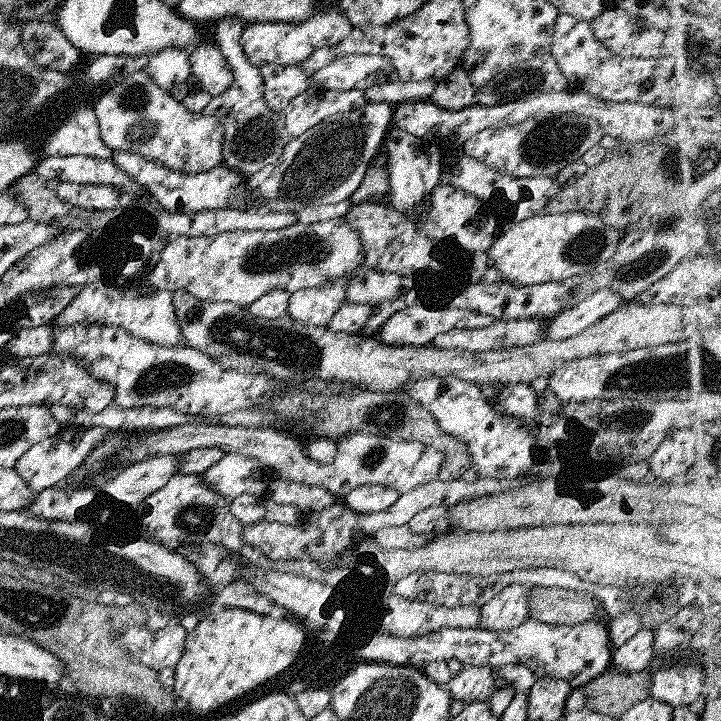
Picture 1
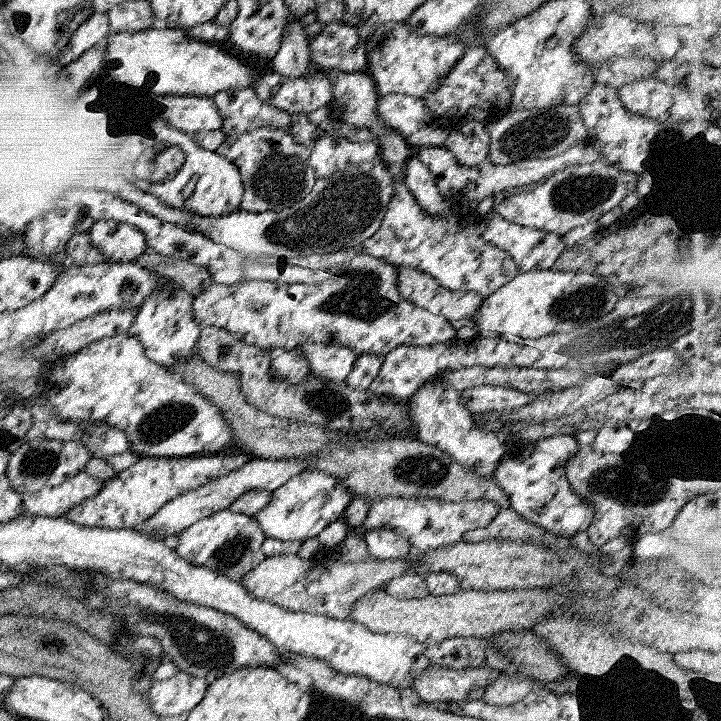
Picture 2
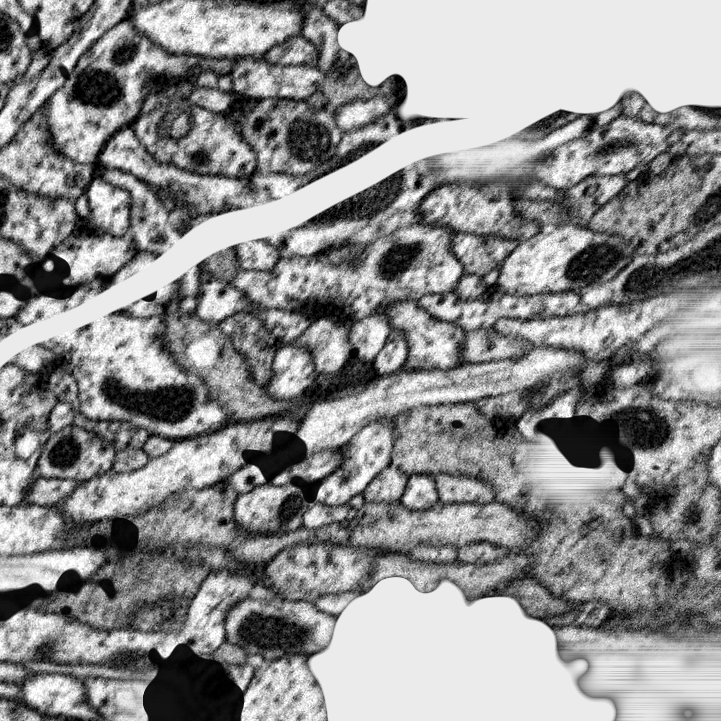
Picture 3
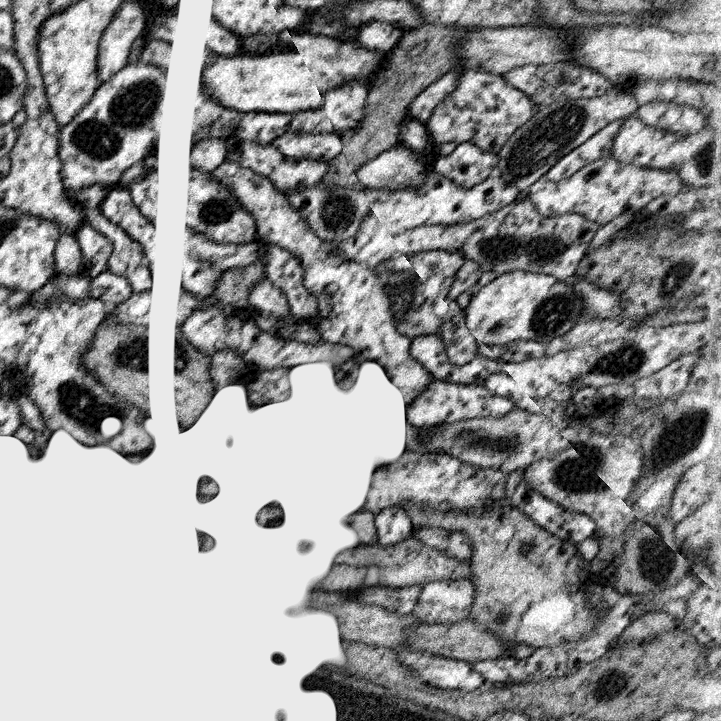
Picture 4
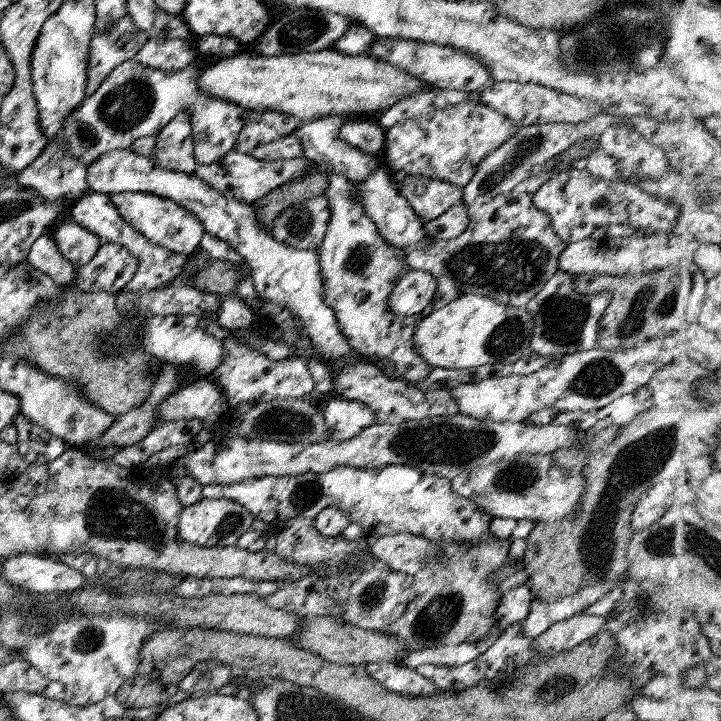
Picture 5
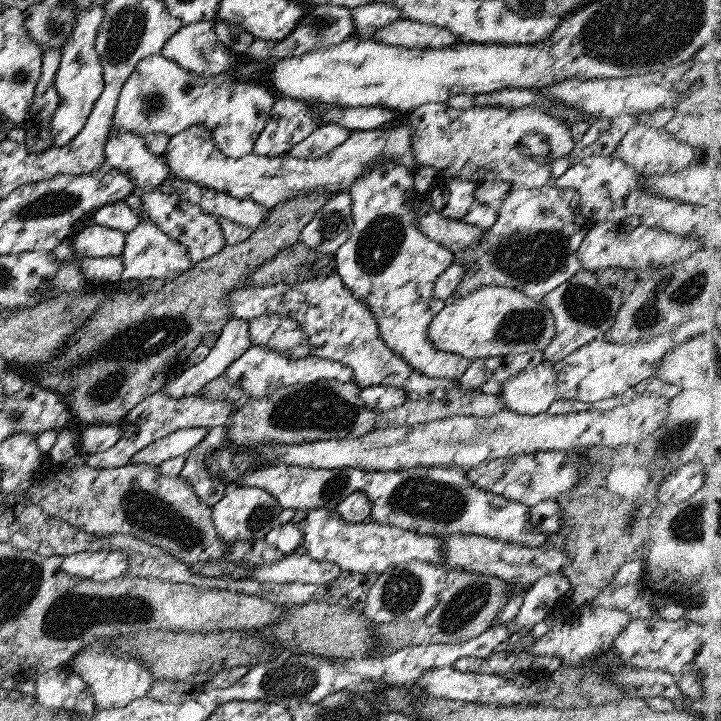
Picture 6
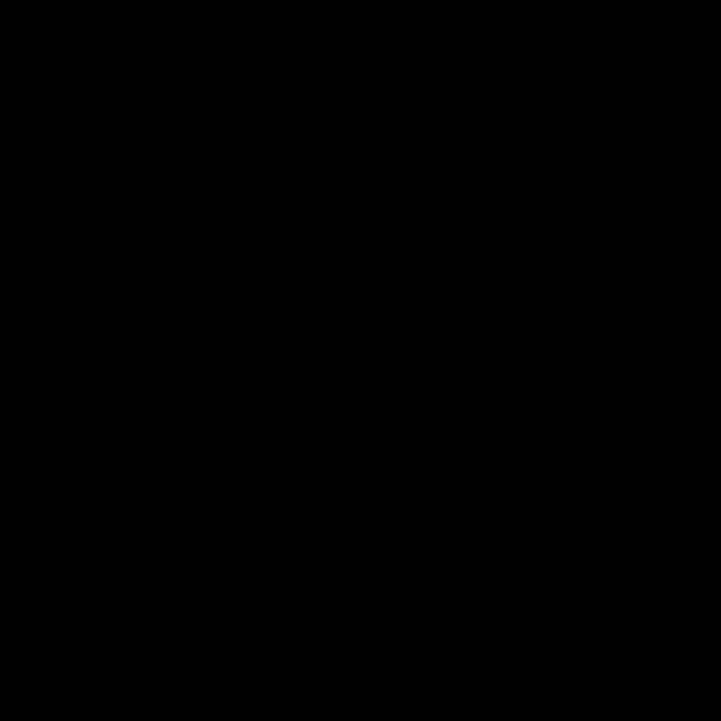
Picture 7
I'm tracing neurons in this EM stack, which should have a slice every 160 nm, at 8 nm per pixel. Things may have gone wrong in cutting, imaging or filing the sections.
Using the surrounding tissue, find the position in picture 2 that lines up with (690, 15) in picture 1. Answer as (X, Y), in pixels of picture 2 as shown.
(713, 76)

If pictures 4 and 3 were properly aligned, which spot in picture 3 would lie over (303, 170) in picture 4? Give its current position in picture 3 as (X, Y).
(284, 112)

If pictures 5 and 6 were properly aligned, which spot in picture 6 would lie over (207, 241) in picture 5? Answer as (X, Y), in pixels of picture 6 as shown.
(232, 236)

